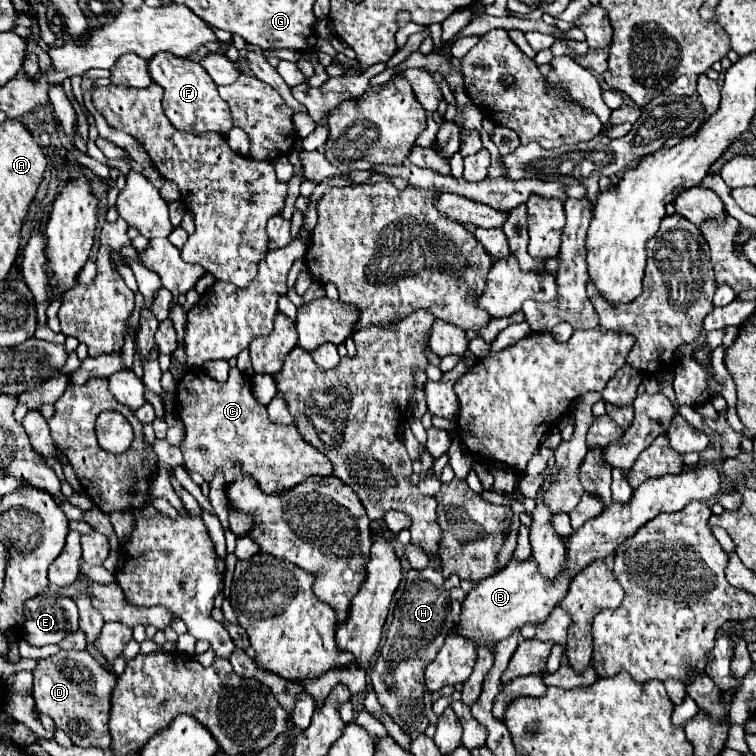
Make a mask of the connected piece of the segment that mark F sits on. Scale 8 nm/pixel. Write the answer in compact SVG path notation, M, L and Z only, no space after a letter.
M159 53L149 61L149 75L157 85L163 87L163 109L177 129L193 133L227 133L233 127L229 105L219 97L217 85L211 83L209 73L199 63L171 53Z

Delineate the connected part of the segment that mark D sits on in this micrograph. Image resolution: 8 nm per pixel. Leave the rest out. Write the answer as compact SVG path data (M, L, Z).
M61 649L57 655L37 659L33 681L35 705L41 713L47 713L61 731L71 737L73 745L101 749L107 749L111 745L111 733L107 731L107 715L111 691L115 687L115 675L95 663L95 659L87 655L87 651Z

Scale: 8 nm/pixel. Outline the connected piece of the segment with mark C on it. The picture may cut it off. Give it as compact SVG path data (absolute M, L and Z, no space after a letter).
M189 369L177 385L177 413L185 425L185 439L181 443L181 451L185 457L185 467L191 473L201 473L205 481L213 479L213 473L221 469L225 473L225 483L233 483L239 475L255 475L259 487L263 491L283 491L283 487L293 487L301 483L307 475L331 475L331 461L317 451L311 443L307 443L295 425L275 425L269 421L265 405L261 405L249 385L249 377L245 377L239 369L229 371L229 379L219 383L211 379L203 369Z

